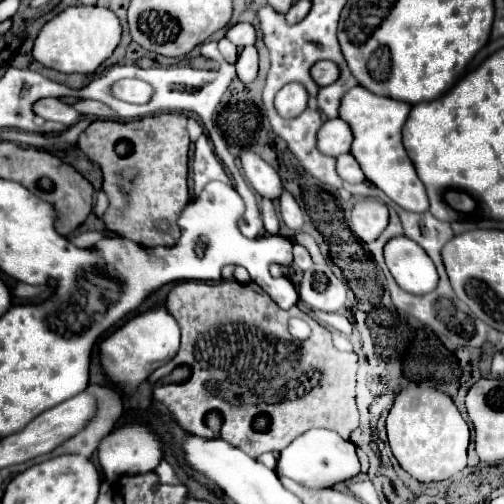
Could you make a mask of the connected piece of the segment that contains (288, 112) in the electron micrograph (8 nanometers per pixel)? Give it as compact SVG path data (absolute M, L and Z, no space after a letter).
M287 84L275 96L275 108L283 118L295 118L307 108L307 90L303 84Z

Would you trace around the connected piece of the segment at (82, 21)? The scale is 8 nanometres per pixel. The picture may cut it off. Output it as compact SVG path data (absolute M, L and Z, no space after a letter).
M75 6L63 10L41 28L33 46L33 58L57 72L93 74L113 54L119 40L121 24L119 18L109 8Z

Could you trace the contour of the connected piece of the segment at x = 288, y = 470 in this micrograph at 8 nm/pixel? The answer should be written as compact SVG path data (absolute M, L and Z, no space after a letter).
M309 430L295 438L289 448L280 452L277 462L279 471L288 478L309 488L331 488L333 484L345 482L359 472L359 458L355 454L355 444L343 440L331 430Z

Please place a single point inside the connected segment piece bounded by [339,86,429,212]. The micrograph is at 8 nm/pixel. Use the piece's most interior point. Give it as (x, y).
(376, 121)

